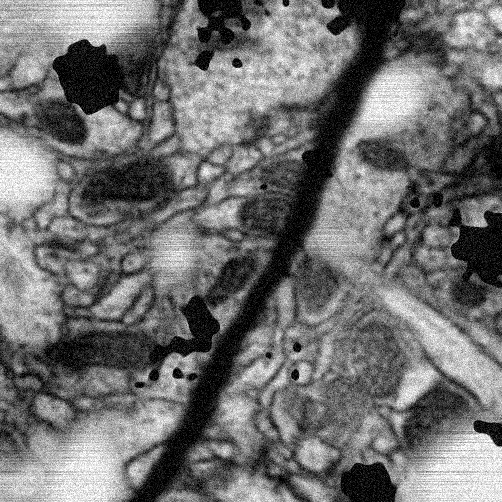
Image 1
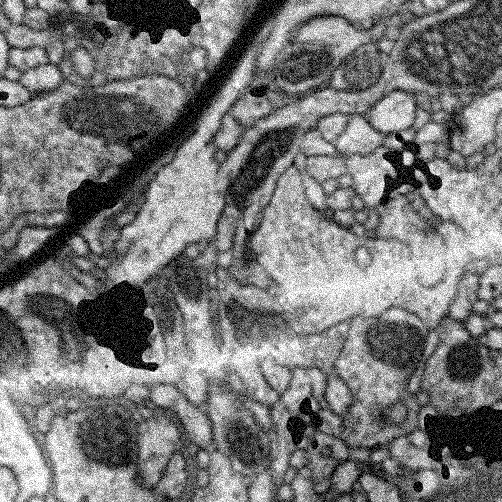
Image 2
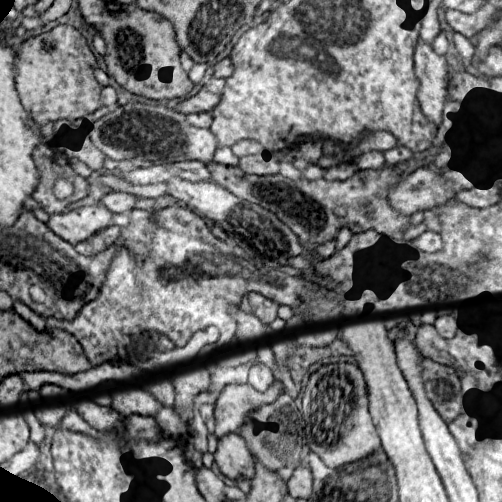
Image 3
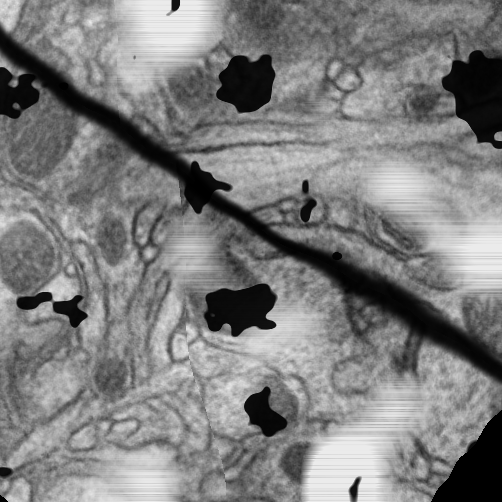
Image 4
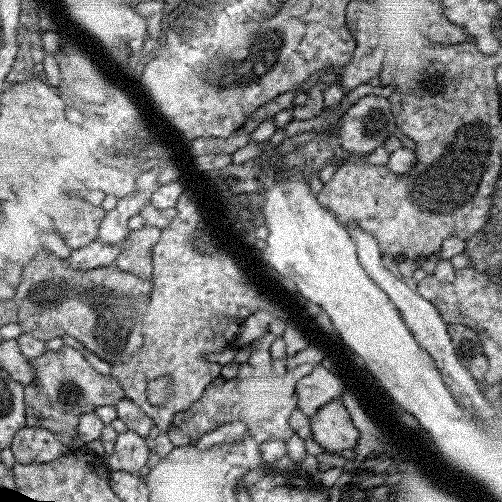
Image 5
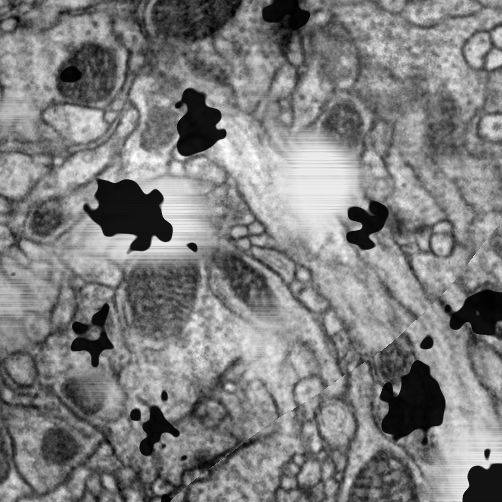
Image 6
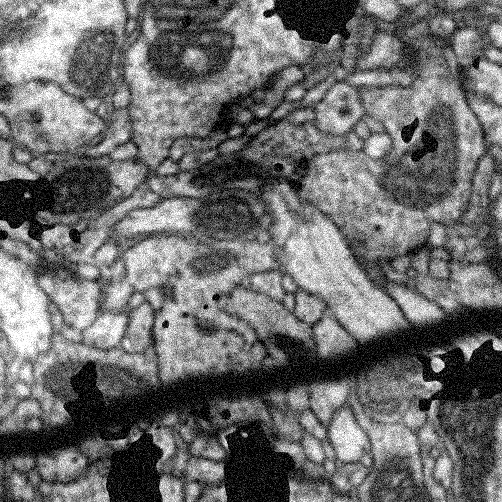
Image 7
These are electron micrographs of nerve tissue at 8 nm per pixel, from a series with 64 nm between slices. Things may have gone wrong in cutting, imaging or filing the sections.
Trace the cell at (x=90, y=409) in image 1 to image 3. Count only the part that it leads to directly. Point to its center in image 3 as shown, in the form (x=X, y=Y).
(x=1, y=300)

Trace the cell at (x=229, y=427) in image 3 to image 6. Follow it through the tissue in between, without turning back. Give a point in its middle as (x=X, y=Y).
(x=271, y=367)

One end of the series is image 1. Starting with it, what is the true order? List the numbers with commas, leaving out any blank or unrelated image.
1, 3, 7, 5, 2, 4, 6

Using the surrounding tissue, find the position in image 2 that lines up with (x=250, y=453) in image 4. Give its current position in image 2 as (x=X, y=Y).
(x=422, y=395)

